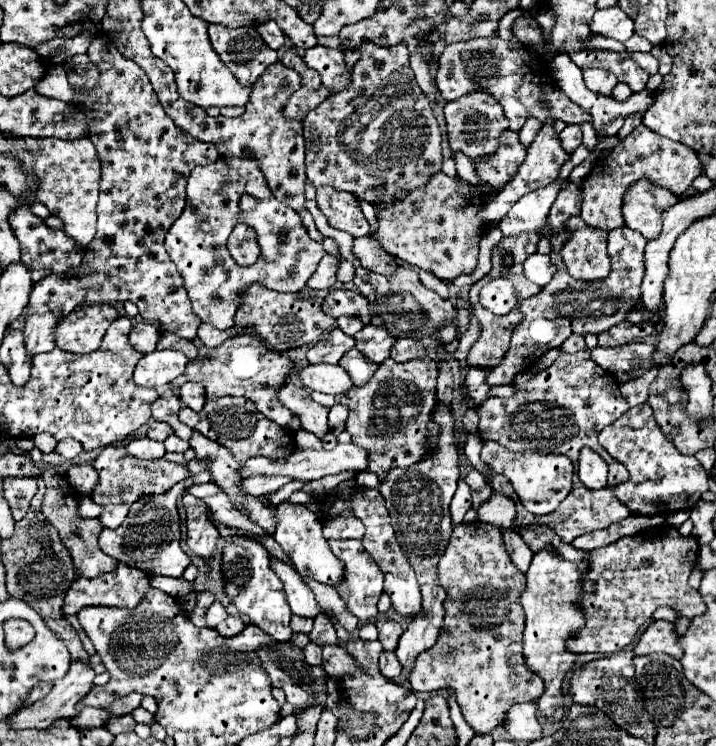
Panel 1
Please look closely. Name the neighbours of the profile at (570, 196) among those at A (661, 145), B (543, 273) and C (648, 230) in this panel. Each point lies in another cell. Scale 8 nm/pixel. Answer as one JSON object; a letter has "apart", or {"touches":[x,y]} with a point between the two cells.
{"A":{"touches":[581,200]},"B":{"touches":[554,270]},"C":{"touches":[637,231]}}

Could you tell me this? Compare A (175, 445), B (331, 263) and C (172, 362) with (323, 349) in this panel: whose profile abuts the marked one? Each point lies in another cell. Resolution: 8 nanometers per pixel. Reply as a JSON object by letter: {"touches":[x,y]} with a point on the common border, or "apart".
{"A":"apart","B":"apart","C":"apart"}

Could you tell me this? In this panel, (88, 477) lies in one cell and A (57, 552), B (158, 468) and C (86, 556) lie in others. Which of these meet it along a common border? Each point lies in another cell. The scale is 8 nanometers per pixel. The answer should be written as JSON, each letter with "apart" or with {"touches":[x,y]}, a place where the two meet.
{"A":"apart","B":{"touches":[97,480]},"C":{"touches":[72,486]}}

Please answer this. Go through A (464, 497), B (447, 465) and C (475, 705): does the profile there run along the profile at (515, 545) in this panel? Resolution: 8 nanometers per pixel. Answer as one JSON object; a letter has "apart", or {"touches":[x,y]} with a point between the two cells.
{"A":"apart","B":"apart","C":{"touches":[504,545]}}

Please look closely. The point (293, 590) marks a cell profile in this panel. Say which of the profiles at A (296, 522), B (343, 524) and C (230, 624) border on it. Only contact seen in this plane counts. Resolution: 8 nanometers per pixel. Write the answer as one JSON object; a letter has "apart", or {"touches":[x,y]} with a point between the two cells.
{"A":{"touches":[297,570]},"B":"apart","C":"apart"}

